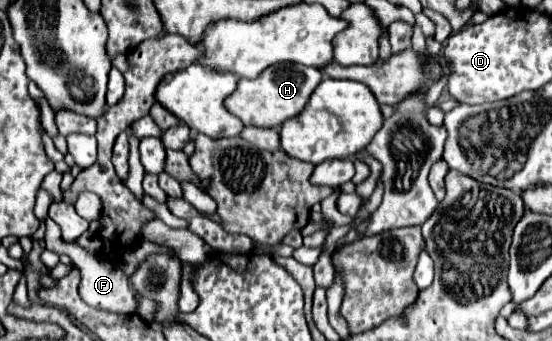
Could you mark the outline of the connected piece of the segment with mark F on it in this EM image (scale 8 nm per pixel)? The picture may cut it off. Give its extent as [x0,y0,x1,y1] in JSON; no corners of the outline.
[46,219,136,313]

